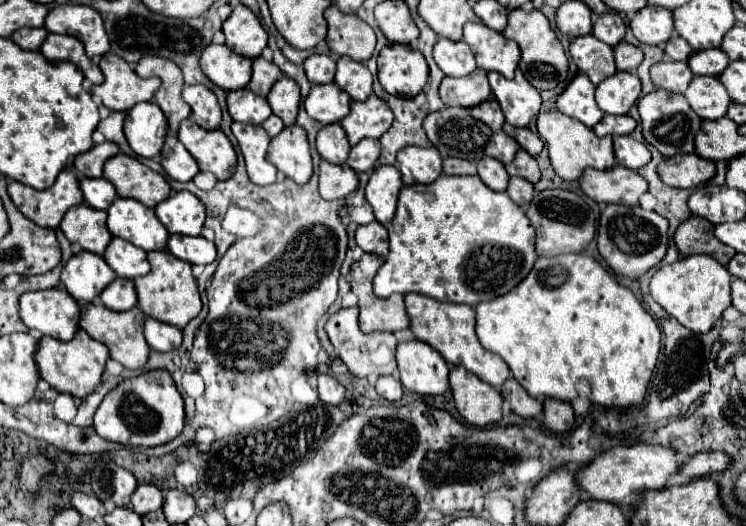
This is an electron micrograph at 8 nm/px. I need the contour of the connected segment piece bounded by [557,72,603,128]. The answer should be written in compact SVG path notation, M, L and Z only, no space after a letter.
M577 74L565 92L559 94L557 110L581 120L589 128L593 128L603 118L603 112L595 102L595 84L589 82L587 74Z

